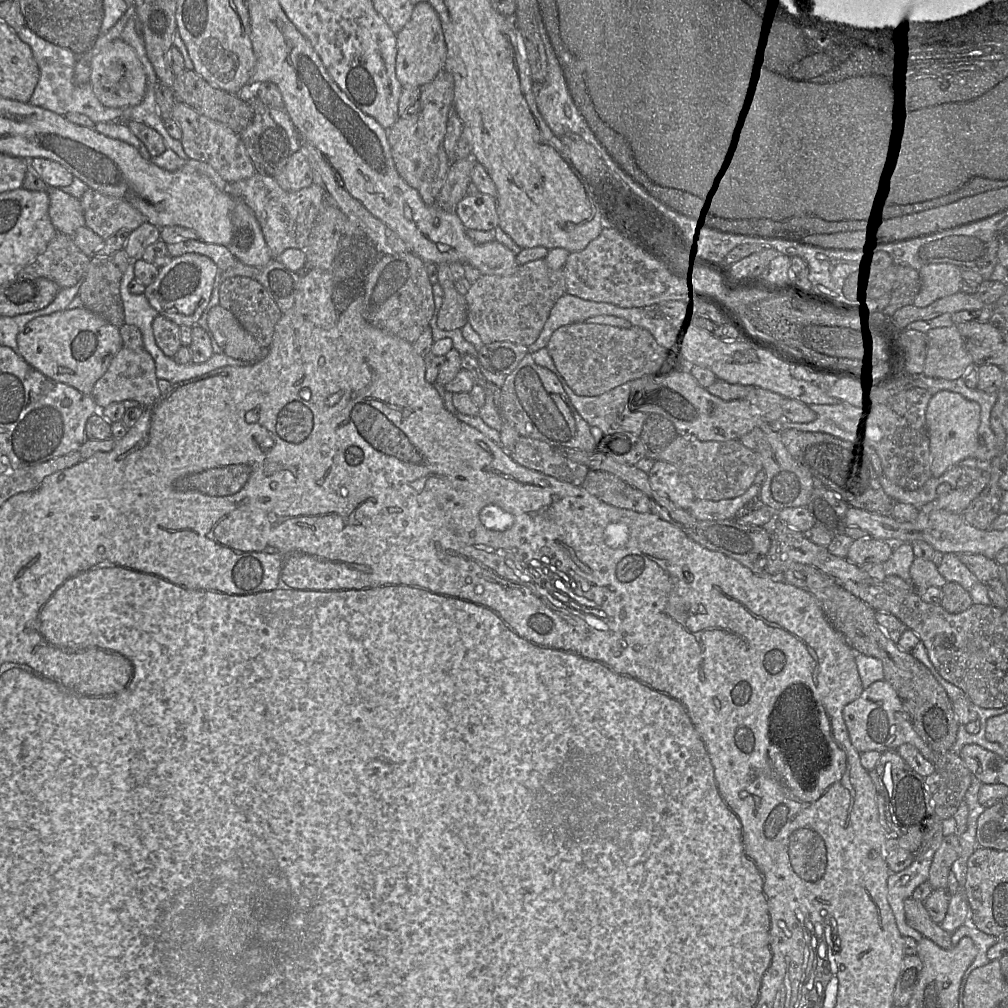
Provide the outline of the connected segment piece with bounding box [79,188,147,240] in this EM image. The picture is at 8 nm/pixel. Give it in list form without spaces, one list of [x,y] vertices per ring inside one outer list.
[[[88,188],[79,199],[85,226],[104,240],[119,230],[133,231],[147,222],[130,203]]]

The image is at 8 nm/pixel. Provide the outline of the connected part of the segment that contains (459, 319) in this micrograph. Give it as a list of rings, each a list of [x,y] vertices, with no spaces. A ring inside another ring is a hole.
[[[438,264],[438,282],[443,289],[443,302],[438,312],[437,326],[442,330],[461,329],[467,322],[467,303],[465,297],[454,287],[449,264]]]

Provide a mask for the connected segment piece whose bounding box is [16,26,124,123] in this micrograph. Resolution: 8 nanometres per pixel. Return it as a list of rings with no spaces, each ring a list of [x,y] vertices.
[[[24,26],[16,33],[23,42],[31,47],[40,70],[39,81],[29,101],[31,105],[42,107],[63,116],[69,112],[84,114],[95,123],[121,122],[121,117],[124,116],[124,109],[102,105],[95,96],[90,82],[83,85],[74,83],[74,69],[78,60],[76,54],[69,49],[46,41],[27,26]]]

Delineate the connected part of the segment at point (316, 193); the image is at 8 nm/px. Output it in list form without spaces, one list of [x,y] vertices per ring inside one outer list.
[[[259,173],[228,183],[225,192],[252,209],[273,259],[277,259],[288,248],[305,249],[317,216],[325,204],[325,194],[315,183],[297,191],[286,191],[275,178]]]

